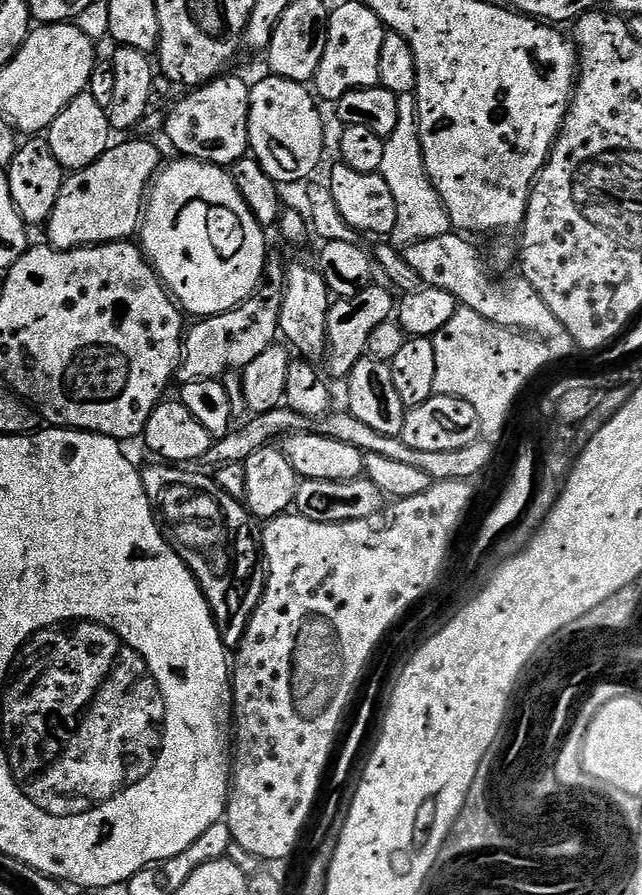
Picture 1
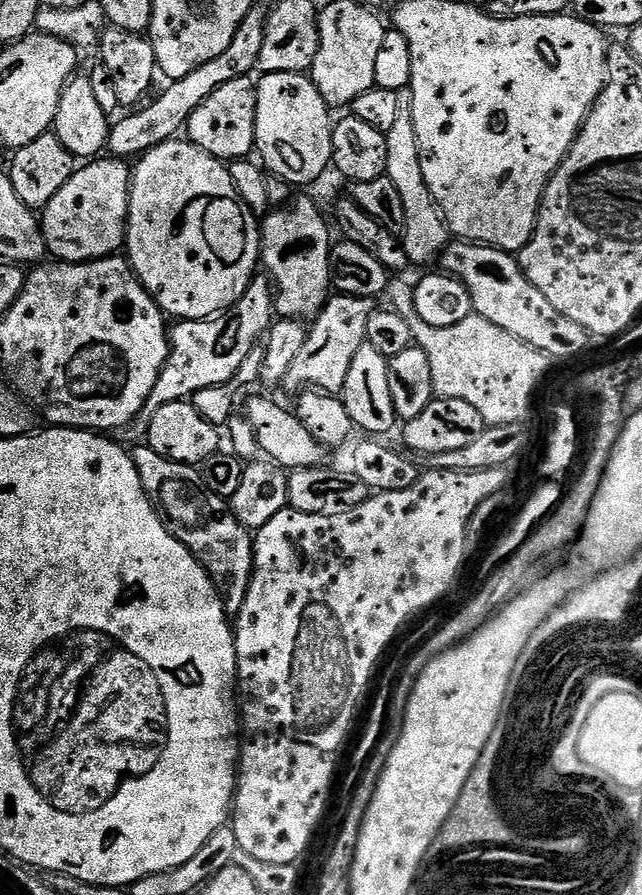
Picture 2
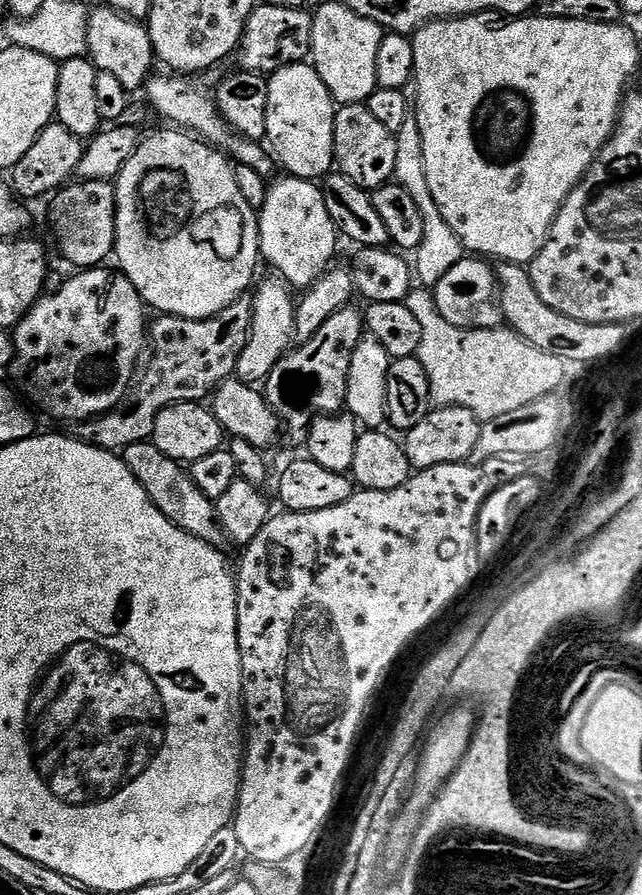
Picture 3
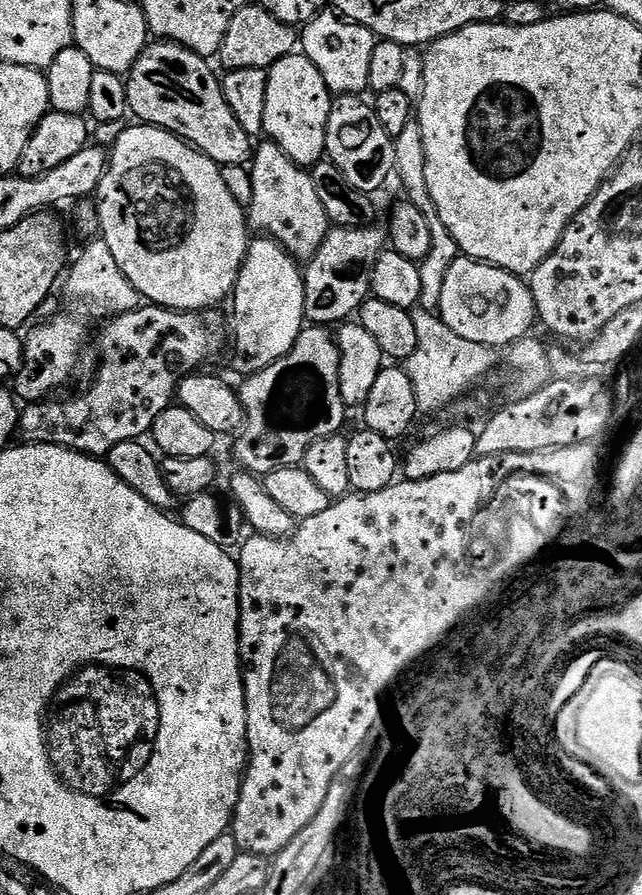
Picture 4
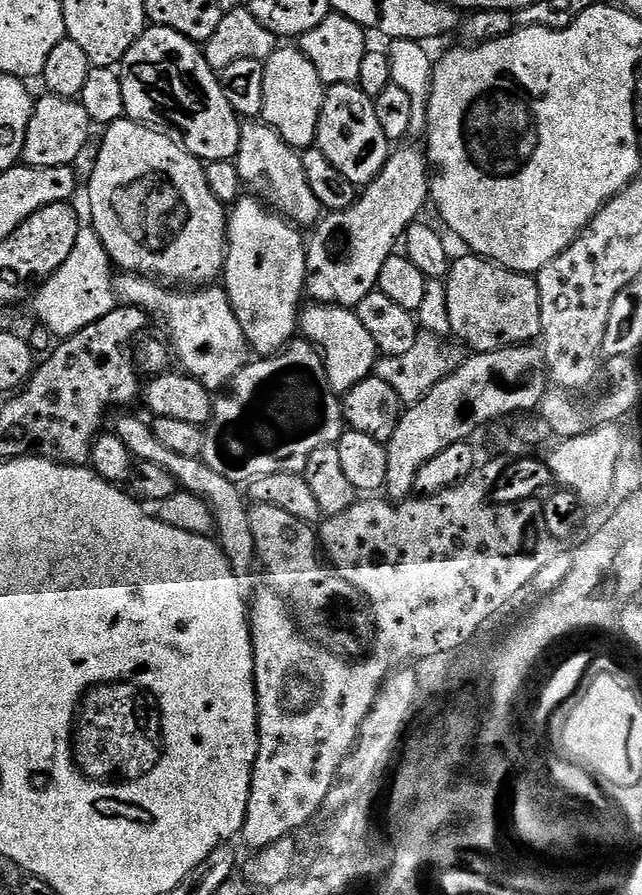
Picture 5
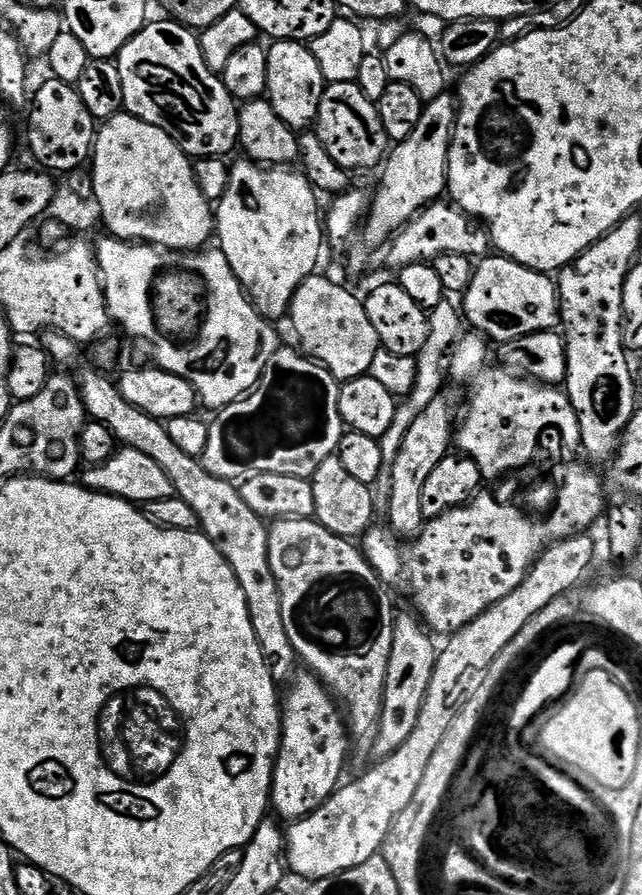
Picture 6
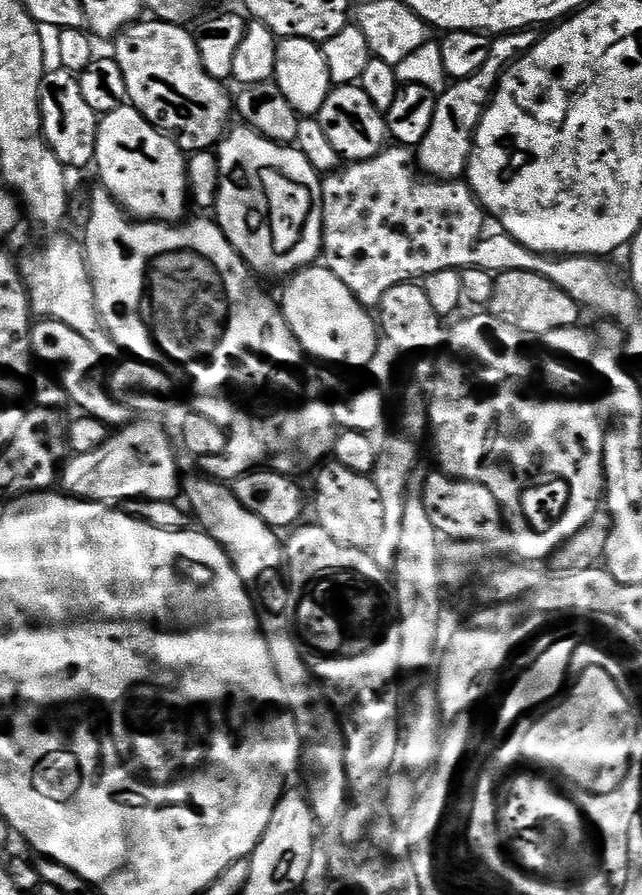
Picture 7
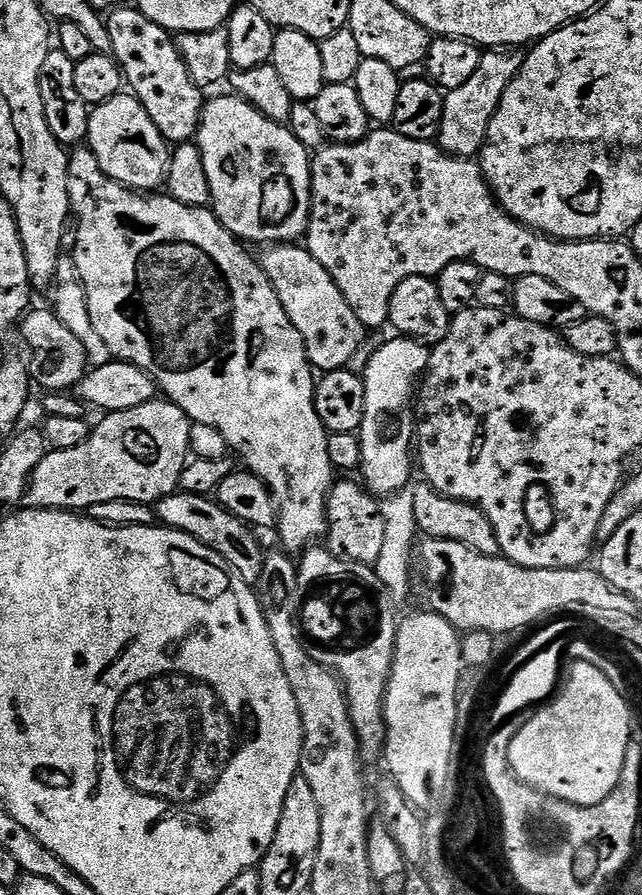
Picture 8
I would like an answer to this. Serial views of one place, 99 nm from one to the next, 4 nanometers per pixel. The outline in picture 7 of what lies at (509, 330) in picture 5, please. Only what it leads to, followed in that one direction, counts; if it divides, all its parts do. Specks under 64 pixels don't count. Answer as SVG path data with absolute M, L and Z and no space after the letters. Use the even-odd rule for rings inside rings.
M510 270L499 273L495 282L490 305L492 316L506 322L506 326L514 326L522 334L528 335L529 332L536 338L543 338L550 330L558 330L558 326L581 323L581 305L577 304L574 298L570 298L570 294L563 292L557 284L538 274L526 270Z

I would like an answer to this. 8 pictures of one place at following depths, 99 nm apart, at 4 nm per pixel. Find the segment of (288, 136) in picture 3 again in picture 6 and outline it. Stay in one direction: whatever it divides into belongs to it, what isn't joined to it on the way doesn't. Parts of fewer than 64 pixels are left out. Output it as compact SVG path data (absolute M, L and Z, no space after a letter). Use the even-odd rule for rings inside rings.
M277 40L268 48L266 99L274 106L278 116L292 128L304 130L315 125L325 87L322 66L318 66L318 58L314 58L307 43L299 40Z

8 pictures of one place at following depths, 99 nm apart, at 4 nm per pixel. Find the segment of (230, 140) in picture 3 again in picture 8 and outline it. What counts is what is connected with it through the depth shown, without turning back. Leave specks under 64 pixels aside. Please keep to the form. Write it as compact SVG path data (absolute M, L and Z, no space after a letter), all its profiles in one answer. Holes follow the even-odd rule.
M121 6L109 11L106 23L112 52L131 95L140 101L146 114L150 114L165 140L173 145L191 141L200 127L206 96L194 78L190 78L190 70L186 70L186 62L182 62L182 54L176 49L173 33L156 25L136 6Z

